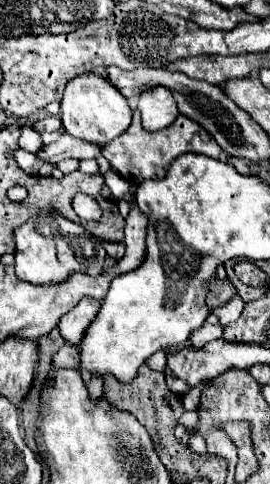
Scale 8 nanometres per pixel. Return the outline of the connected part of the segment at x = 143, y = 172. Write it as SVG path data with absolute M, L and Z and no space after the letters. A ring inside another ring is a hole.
M133 110L133 122L131 126L117 138L117 142L111 142L107 148L101 150L101 154L109 160L111 168L125 178L129 184L139 186L143 180L149 178L163 178L167 172L167 166L181 154L185 152L197 152L197 154L205 154L211 158L221 158L223 150L221 146L215 142L215 138L197 122L193 122L191 118L179 114L179 118L165 130L157 130L157 132L147 132L141 126L141 118L139 118L139 110Z

